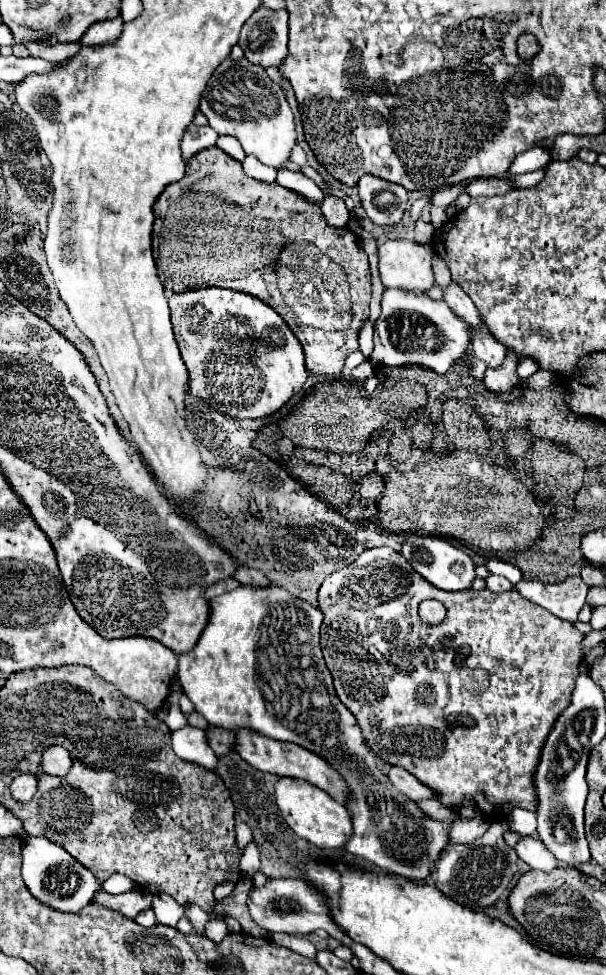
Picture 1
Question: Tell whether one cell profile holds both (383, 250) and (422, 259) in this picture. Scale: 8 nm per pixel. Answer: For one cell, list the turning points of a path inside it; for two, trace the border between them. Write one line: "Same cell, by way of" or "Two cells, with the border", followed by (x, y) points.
Same cell, by way of (402, 258)

